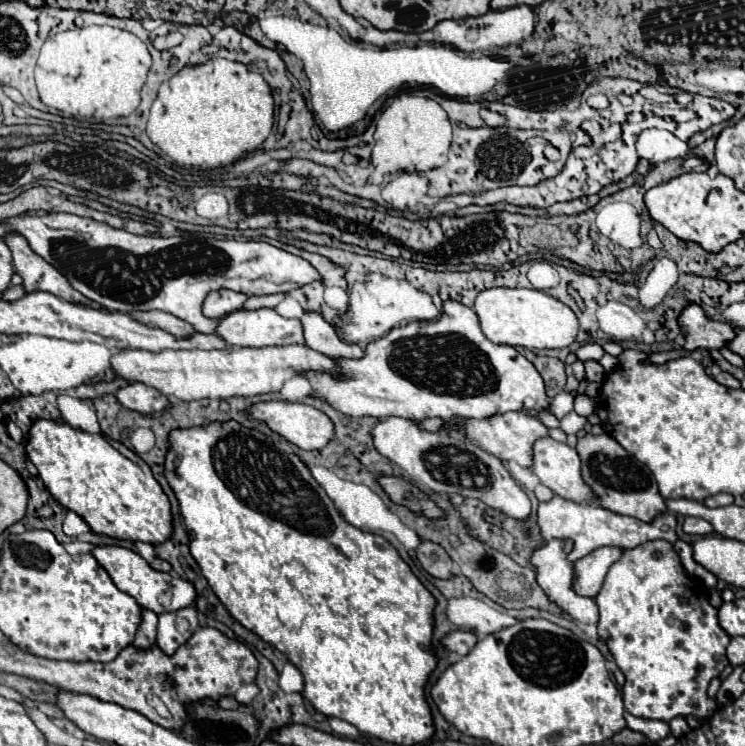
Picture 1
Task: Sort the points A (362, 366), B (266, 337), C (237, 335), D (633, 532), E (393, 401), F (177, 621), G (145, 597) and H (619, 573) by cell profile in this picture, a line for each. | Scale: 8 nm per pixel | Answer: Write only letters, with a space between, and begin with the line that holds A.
A E
B C
D
F
G
H

